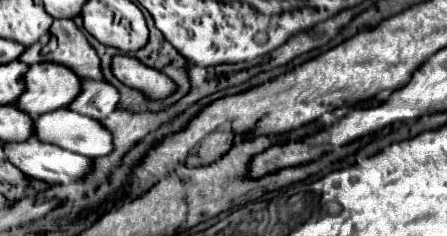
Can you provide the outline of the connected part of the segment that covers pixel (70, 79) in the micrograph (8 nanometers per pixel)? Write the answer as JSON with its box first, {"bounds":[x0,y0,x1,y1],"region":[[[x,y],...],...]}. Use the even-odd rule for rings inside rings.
{"bounds":[17,63,81,117],"region":[[[37,63],[27,71],[27,87],[17,107],[31,117],[69,107],[81,93],[81,79],[57,63]]]}

